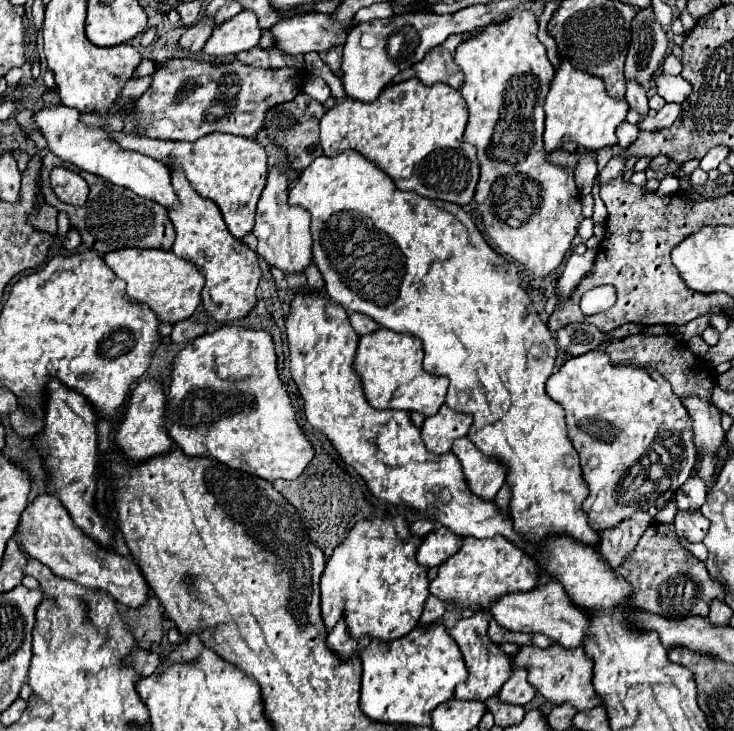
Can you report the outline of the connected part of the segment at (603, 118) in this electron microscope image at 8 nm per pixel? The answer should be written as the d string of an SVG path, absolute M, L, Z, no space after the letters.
M562 62L554 80L552 80L552 90L546 96L546 130L544 130L544 150L546 152L554 152L556 148L562 148L566 142L576 142L578 148L606 148L606 146L614 146L618 144L616 140L616 126L624 122L626 112L628 112L628 104L626 100L612 100L606 94L604 82L596 76L588 76L586 72L578 72L574 70L568 62Z

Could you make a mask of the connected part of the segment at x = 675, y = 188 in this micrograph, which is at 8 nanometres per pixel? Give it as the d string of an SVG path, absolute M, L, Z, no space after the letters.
M671 174L666 175L660 182L657 194L661 197L676 194L680 189L679 180Z

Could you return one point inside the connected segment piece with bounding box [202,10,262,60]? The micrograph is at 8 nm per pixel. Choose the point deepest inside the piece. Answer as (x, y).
(242, 32)

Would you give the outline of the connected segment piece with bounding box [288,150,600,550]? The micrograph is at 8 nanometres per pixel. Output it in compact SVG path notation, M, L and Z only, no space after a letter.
M344 150L342 154L328 158L328 156L318 156L298 178L296 186L290 190L288 194L288 204L290 206L302 206L312 214L312 238L314 238L314 264L318 266L318 270L324 276L326 282L326 294L330 296L332 302L336 302L338 306L352 310L352 312L360 312L370 316L372 320L376 320L380 326L394 330L394 332L402 332L402 334L412 334L416 338L422 340L424 346L424 370L436 376L446 376L450 380L450 388L448 388L448 396L446 396L446 406L457 412L470 414L474 418L466 438L472 440L476 444L476 448L488 456L494 458L502 464L506 464L508 472L506 472L506 484L510 486L512 498L510 498L510 516L514 520L514 530L524 536L524 542L530 546L536 546L540 542L546 540L546 536L570 536L574 540L580 540L586 546L592 546L598 550L600 546L600 532L596 532L590 522L588 522L588 514L582 510L582 502L588 496L588 486L584 482L582 476L582 468L580 468L580 458L576 448L572 446L568 432L566 432L566 422L564 422L564 408L554 402L552 398L546 396L544 384L552 374L554 368L554 360L556 360L556 340L552 336L552 332L548 330L548 324L544 320L540 320L540 316L536 314L536 310L532 308L532 302L528 298L528 294L524 292L520 278L518 278L518 268L512 262L506 262L502 256L498 256L482 238L482 234L478 232L478 228L474 226L472 218L462 210L462 206L450 204L450 202L440 202L440 200L428 200L422 198L414 192L402 192L394 186L394 182L390 180L388 174L384 174L380 168L376 168L372 162L368 162L362 154L358 154L356 150Z

